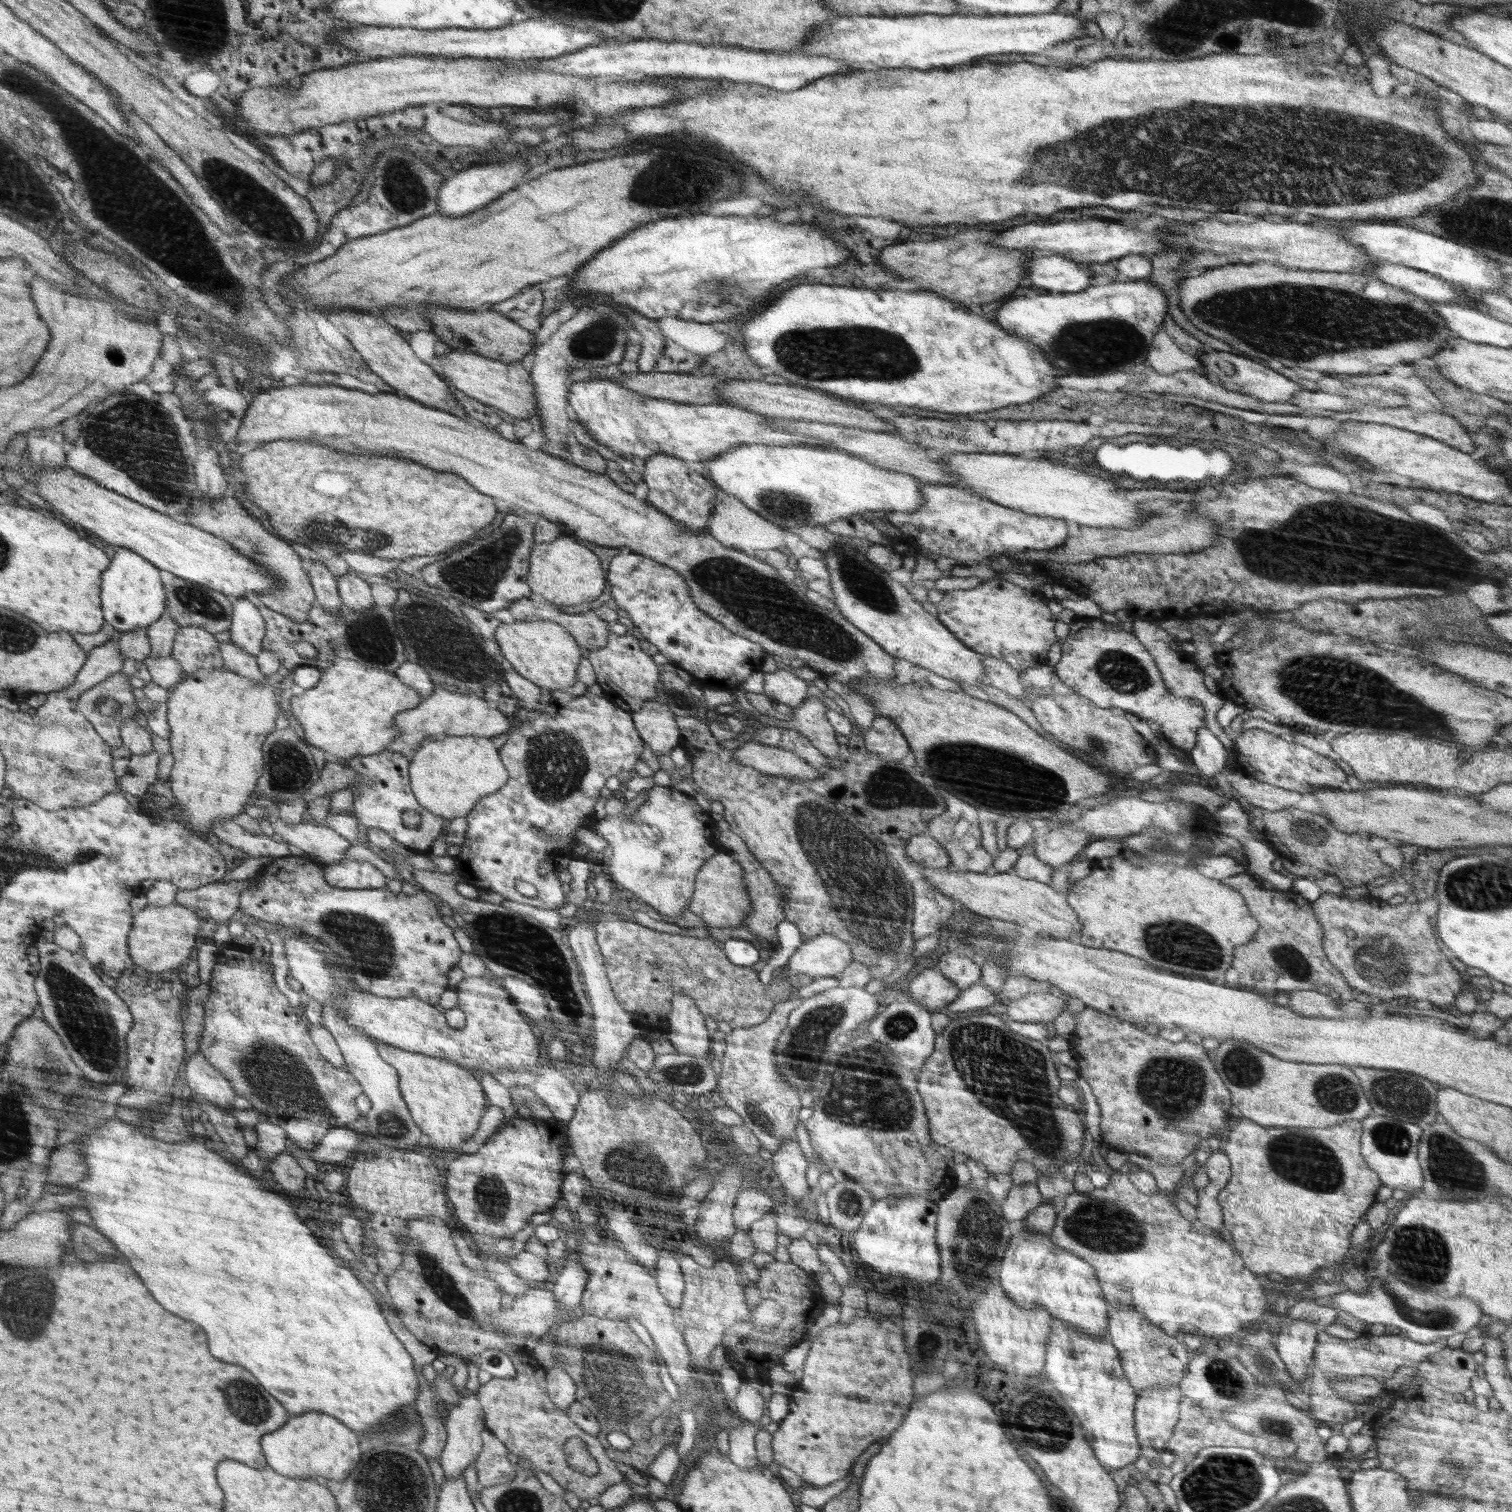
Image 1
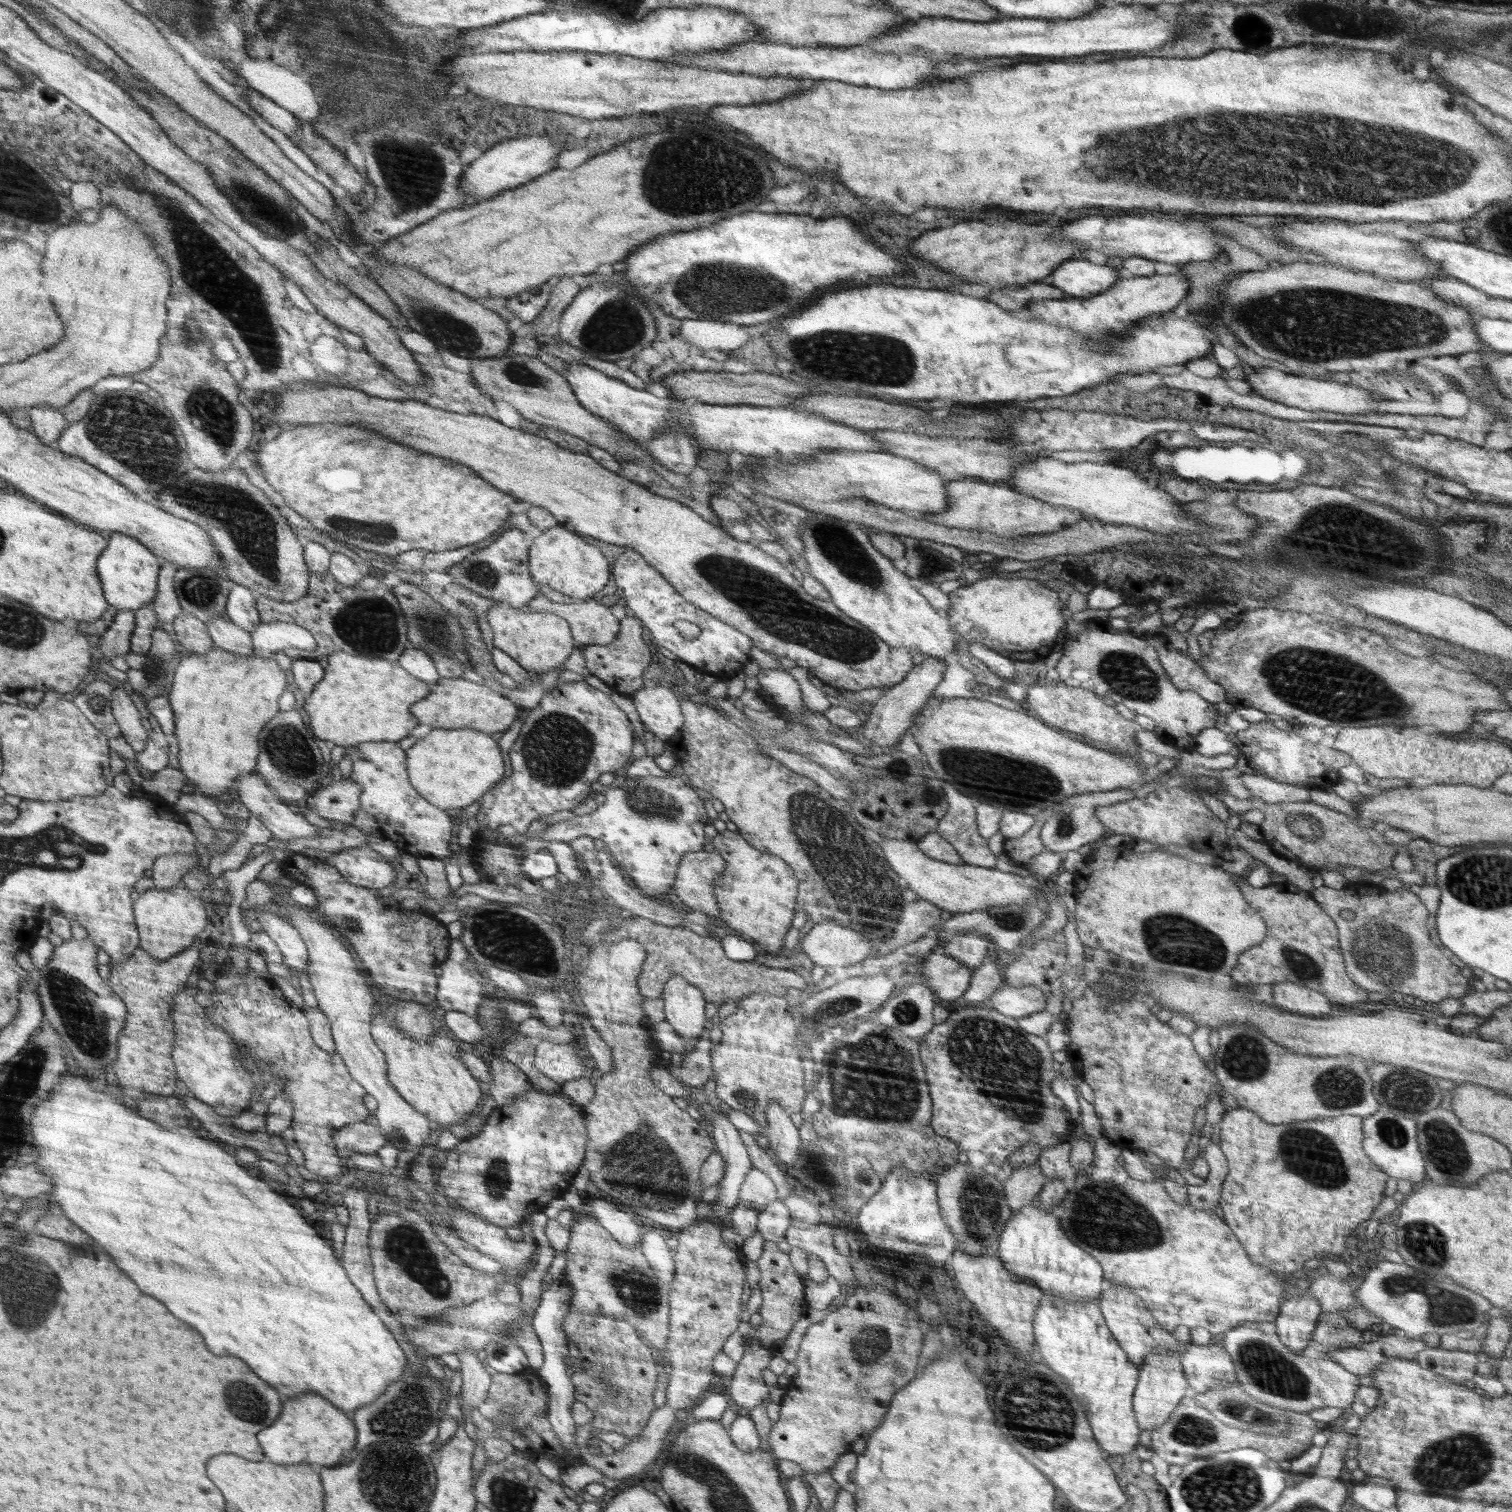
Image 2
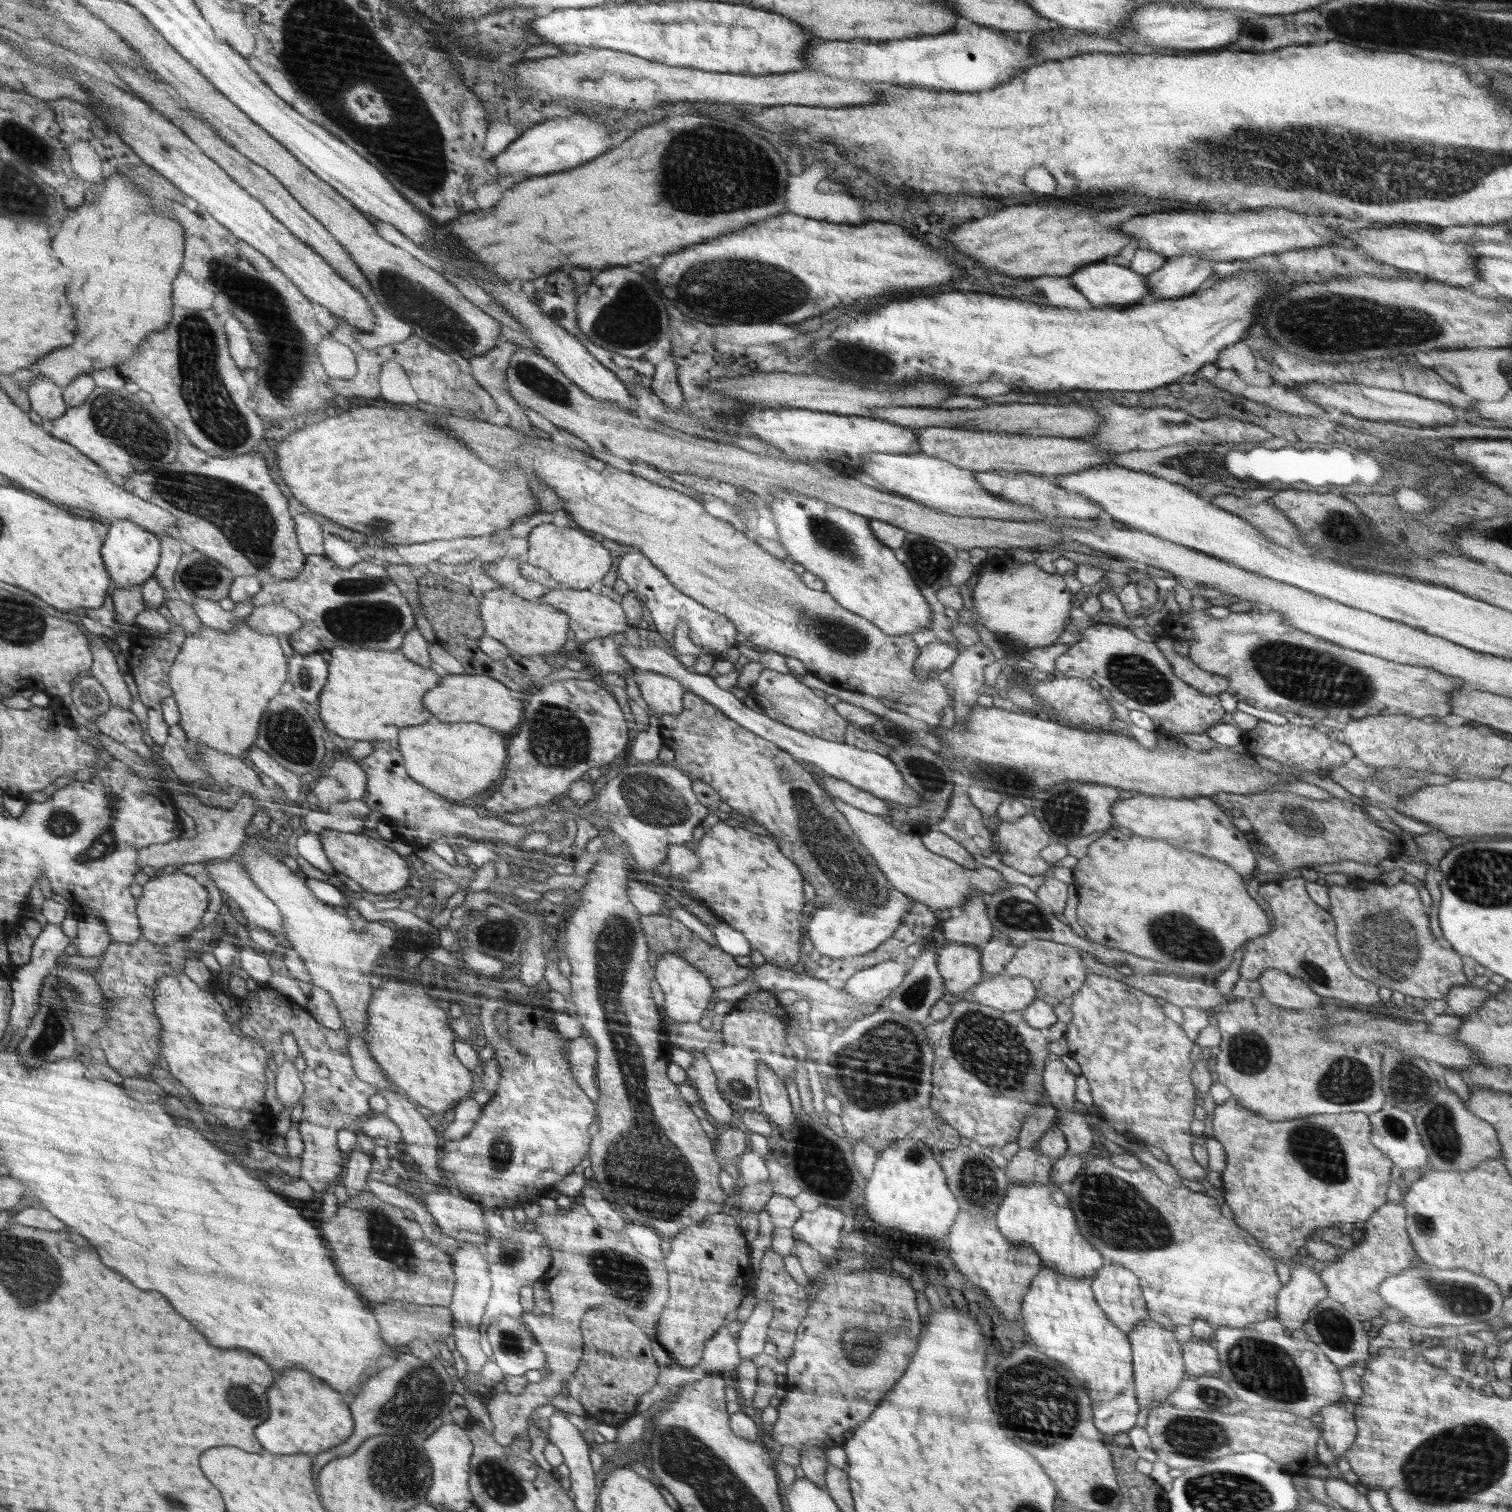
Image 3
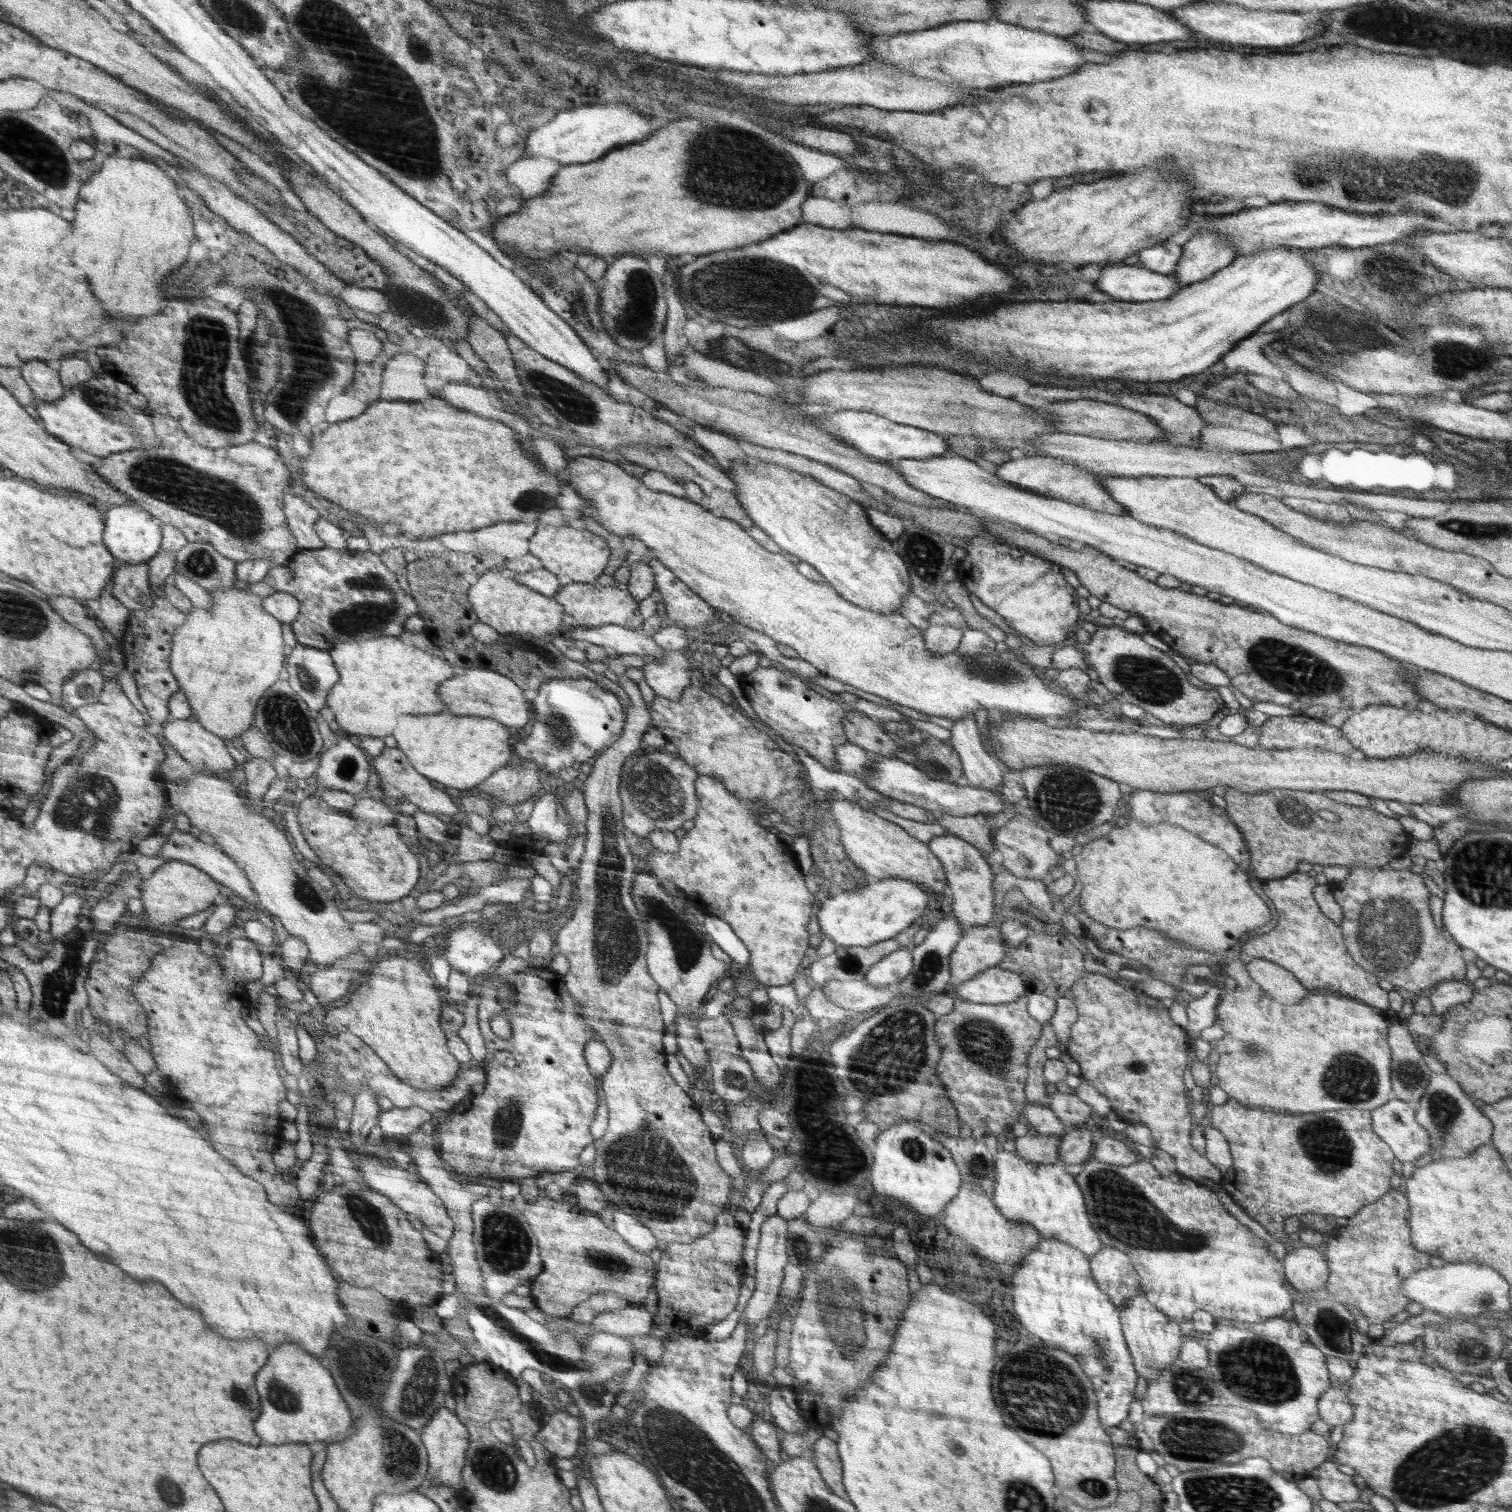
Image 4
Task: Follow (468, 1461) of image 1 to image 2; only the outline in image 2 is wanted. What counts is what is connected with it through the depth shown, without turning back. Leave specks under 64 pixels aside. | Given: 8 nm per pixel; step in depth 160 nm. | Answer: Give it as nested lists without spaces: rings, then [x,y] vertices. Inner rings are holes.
[[[461,1350],[456,1355],[461,1362],[461,1397],[471,1410],[479,1407],[487,1398],[491,1375],[484,1369],[485,1365],[478,1361],[478,1355],[473,1350]]]

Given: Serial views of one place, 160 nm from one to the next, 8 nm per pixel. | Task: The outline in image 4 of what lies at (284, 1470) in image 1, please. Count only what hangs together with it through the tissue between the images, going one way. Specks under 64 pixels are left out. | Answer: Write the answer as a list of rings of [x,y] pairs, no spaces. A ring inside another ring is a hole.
[[[291,1342],[270,1351],[266,1368],[262,1368],[262,1376],[258,1376],[262,1408],[266,1408],[262,1420],[258,1420],[258,1436],[262,1436],[262,1444],[327,1442],[352,1428],[349,1402],[339,1393],[331,1372],[322,1362]]]

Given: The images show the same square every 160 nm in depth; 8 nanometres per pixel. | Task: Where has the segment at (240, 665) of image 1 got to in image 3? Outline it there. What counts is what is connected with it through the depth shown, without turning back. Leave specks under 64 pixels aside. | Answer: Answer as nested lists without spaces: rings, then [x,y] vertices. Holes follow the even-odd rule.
[[[196,599],[193,602],[193,609],[201,619],[201,624],[220,632],[231,632],[241,618],[247,617],[254,609],[252,599],[240,602],[232,611],[226,611],[220,607],[218,602]]]

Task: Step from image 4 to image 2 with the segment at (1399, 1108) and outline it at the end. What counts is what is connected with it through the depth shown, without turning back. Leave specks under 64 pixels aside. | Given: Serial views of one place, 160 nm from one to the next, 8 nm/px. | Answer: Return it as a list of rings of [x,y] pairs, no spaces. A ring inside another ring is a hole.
[[[1382,1106],[1378,1112],[1363,1119],[1362,1146],[1368,1158],[1396,1181],[1409,1180],[1416,1187],[1416,1182],[1424,1182],[1424,1159],[1417,1141],[1417,1122],[1406,1118],[1404,1112],[1396,1108]]]

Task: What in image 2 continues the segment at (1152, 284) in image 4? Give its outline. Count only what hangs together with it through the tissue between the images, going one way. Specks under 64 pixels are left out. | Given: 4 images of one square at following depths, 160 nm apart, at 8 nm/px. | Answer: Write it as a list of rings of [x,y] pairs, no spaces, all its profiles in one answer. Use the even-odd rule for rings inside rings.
[[[1081,258],[1058,264],[1058,268],[1054,268],[1049,275],[1052,276],[1052,286],[1068,292],[1073,297],[1088,298],[1113,287],[1120,279],[1114,268],[1096,265]]]

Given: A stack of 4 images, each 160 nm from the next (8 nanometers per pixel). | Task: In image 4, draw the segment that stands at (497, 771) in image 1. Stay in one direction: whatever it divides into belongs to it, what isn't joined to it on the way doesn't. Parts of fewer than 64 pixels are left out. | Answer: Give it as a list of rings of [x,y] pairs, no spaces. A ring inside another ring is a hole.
[[[446,710],[438,714],[402,716],[402,720],[398,720],[394,738],[397,742],[396,746],[408,757],[412,768],[447,791],[453,789],[476,791],[477,787],[485,782],[490,775],[505,766],[512,756],[510,732],[505,724],[500,724],[493,718],[482,716],[456,716]]]

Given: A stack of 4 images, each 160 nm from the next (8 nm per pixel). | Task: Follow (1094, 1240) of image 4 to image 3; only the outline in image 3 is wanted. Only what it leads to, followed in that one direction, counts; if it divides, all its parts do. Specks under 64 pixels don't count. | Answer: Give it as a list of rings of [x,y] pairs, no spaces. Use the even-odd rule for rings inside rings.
[[[1013,1182],[994,1220],[1010,1244],[1031,1248],[1041,1258],[1042,1265],[1047,1264],[1065,1278],[1092,1278],[1105,1263],[1077,1229],[1069,1197],[1056,1184]]]

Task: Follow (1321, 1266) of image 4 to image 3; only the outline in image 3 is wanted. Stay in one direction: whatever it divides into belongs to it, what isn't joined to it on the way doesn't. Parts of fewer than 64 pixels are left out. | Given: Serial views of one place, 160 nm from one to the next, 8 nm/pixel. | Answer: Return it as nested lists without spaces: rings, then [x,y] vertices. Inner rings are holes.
[[[1300,1264],[1291,1270],[1291,1279],[1278,1293],[1276,1318],[1290,1330],[1302,1329],[1310,1310],[1327,1297],[1320,1280],[1319,1266]]]

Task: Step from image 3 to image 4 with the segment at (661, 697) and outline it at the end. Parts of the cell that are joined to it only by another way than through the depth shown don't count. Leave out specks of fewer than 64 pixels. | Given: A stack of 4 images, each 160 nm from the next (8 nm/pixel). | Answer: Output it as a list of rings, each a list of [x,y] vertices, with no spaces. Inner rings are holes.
[[[687,649],[665,651],[664,659],[651,660],[642,667],[645,683],[668,700],[681,698],[682,690],[690,685],[692,671]]]

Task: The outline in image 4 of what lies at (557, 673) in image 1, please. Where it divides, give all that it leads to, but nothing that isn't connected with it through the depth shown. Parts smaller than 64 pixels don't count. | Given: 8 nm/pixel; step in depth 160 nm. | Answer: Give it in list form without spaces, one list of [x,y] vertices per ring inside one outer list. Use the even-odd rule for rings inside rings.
[[[497,568],[481,575],[478,582],[468,589],[467,598],[477,619],[490,625],[499,634],[531,634],[538,638],[544,634],[556,634],[564,614],[564,608],[558,601],[520,584],[512,572]]]

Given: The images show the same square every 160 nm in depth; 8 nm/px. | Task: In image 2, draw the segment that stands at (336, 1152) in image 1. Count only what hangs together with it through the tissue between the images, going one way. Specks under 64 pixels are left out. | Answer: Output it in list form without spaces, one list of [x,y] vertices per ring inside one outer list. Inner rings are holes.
[[[362,1121],[338,1130],[333,1136],[333,1143],[334,1148],[337,1148],[338,1156],[346,1158],[355,1152],[375,1154],[379,1148],[388,1143],[388,1139],[375,1121]]]

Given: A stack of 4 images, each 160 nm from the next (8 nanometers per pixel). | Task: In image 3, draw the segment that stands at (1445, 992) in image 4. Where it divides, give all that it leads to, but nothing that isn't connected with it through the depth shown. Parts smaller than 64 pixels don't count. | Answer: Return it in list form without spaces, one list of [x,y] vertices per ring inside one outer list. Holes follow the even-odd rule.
[[[1468,983],[1462,986],[1452,986],[1446,995],[1445,1013],[1450,1015],[1470,1015],[1472,1012],[1480,1009],[1488,997],[1492,996],[1484,989],[1475,987]]]

